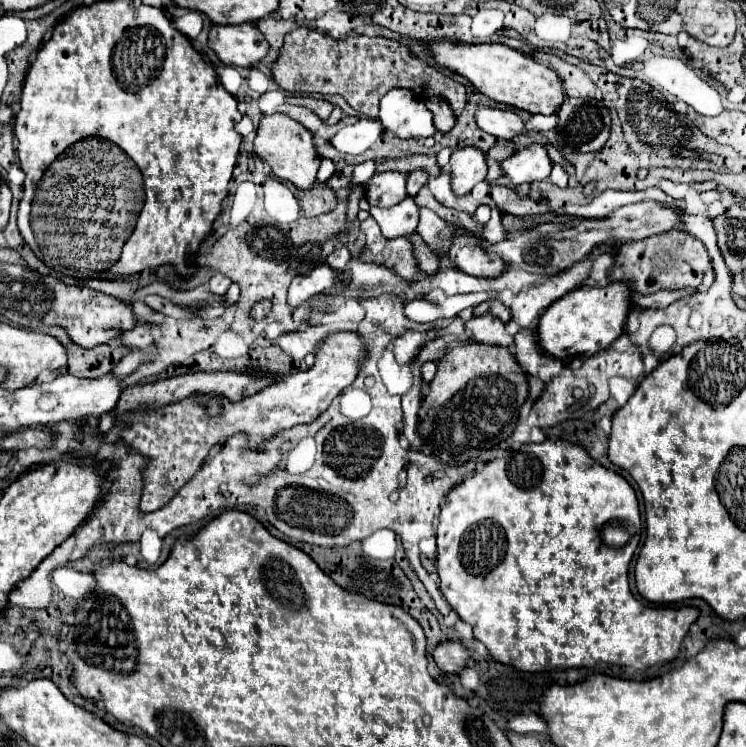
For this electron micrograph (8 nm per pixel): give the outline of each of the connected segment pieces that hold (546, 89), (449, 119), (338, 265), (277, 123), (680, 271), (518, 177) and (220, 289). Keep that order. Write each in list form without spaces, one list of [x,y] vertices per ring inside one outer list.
[[[435,41],[429,43],[429,51],[433,53],[435,61],[451,71],[457,71],[459,75],[467,77],[483,95],[497,103],[505,103],[517,109],[525,109],[529,113],[541,113],[541,115],[551,115],[557,113],[559,105],[565,101],[565,87],[561,77],[537,63],[535,59],[527,57],[525,53],[511,49],[507,45],[457,45],[449,41]]]
[[[431,97],[425,101],[427,109],[433,111],[433,123],[441,133],[447,133],[453,125],[455,125],[455,113],[451,113],[451,107],[447,105],[447,101],[439,99],[439,97]]]
[[[339,247],[339,249],[335,249],[327,259],[329,259],[329,267],[331,267],[331,269],[343,271],[345,265],[351,261],[351,253],[347,251],[347,247]]]
[[[275,113],[275,115],[263,115],[261,117],[253,151],[271,165],[271,171],[275,173],[275,177],[289,181],[303,191],[307,191],[315,185],[321,157],[315,149],[313,135],[311,135],[311,131],[307,131],[305,127],[301,127],[297,121],[289,119],[287,115]]]
[[[667,231],[661,235],[651,235],[641,241],[629,241],[621,245],[615,255],[615,267],[611,269],[613,281],[625,281],[629,287],[641,295],[651,295],[659,289],[681,289],[681,287],[699,287],[703,275],[711,271],[711,257],[703,243],[683,231]]]
[[[529,145],[519,149],[513,157],[505,159],[501,163],[503,173],[515,183],[535,183],[535,181],[543,181],[551,175],[551,167],[553,161],[547,155],[547,149],[543,149],[543,145]]]
[[[213,275],[211,279],[209,279],[209,287],[211,287],[211,293],[217,293],[217,295],[225,295],[227,293],[227,289],[229,289],[229,285],[231,285],[231,279],[229,277],[225,277],[225,275]]]

